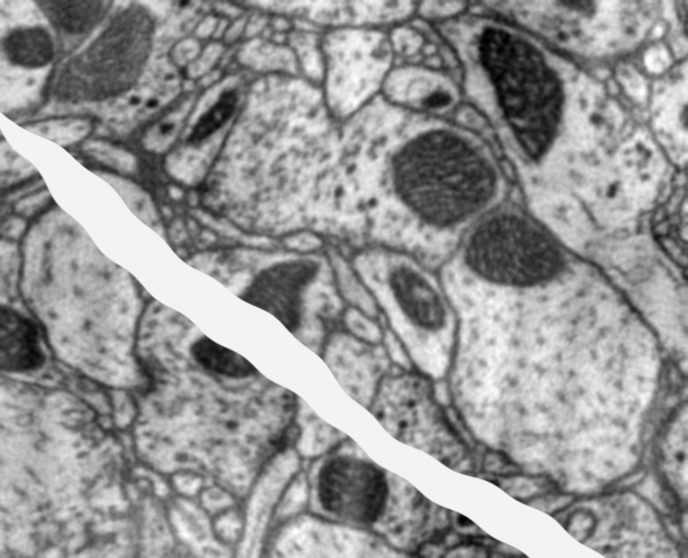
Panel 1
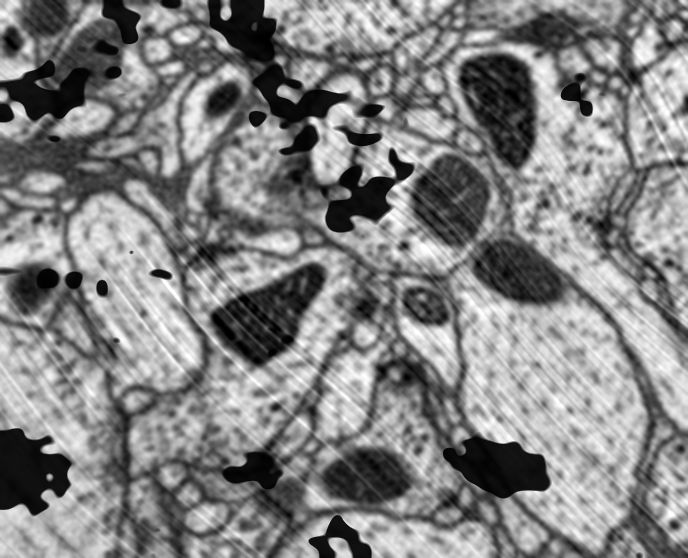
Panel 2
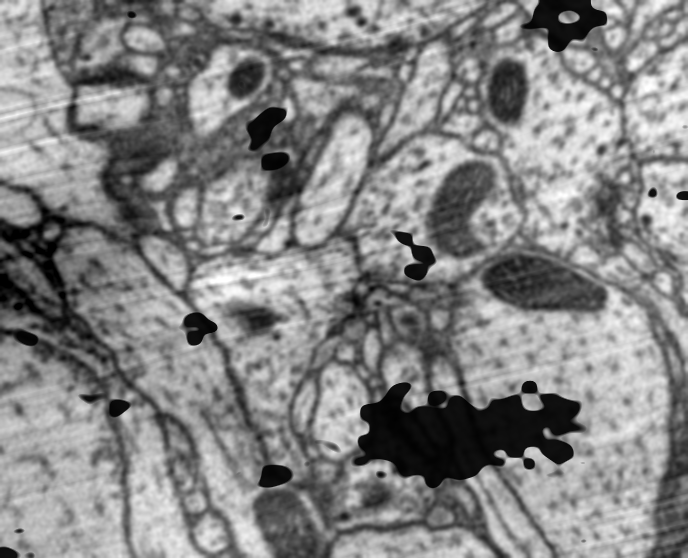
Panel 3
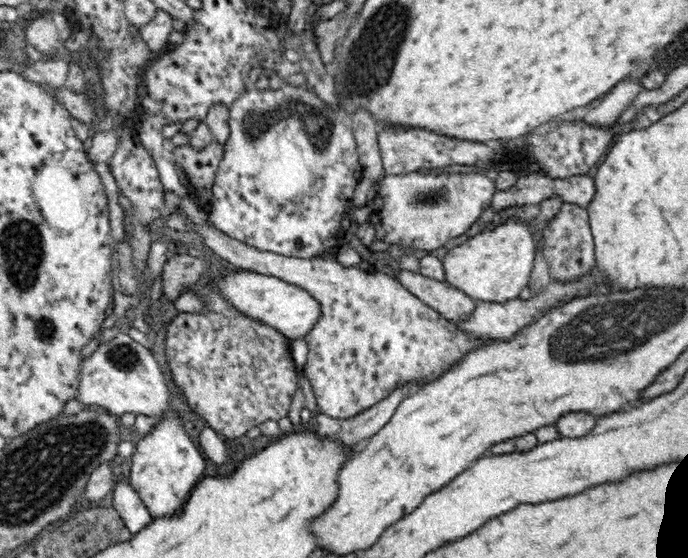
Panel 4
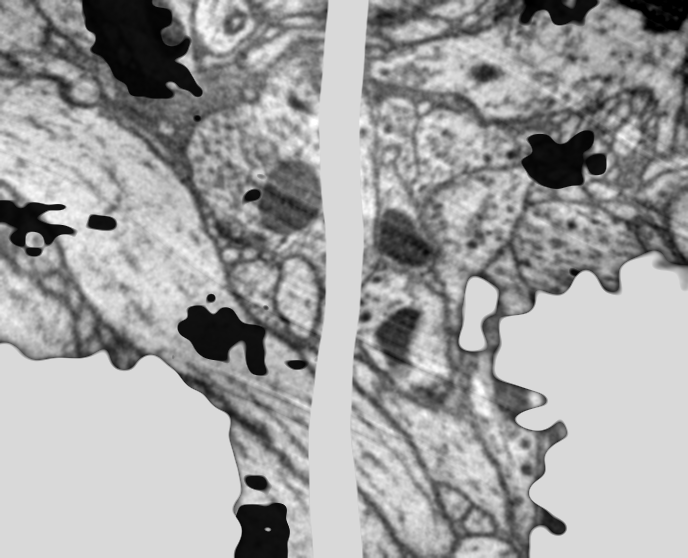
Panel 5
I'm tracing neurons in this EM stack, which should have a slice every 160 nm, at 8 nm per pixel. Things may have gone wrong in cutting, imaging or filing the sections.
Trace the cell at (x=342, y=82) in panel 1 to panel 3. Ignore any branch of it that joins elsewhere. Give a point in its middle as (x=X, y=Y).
(x=326, y=201)

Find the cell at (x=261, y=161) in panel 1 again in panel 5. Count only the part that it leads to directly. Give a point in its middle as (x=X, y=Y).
(x=476, y=214)

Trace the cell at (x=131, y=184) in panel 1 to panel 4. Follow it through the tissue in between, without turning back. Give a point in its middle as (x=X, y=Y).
(x=596, y=353)

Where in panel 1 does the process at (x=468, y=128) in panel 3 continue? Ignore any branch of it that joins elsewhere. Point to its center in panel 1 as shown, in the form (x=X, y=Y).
(x=432, y=91)

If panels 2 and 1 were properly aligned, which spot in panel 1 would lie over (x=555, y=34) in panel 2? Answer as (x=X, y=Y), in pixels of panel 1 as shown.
(x=568, y=27)

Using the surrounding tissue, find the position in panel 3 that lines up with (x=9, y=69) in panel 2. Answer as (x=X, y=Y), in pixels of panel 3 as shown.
(x=13, y=62)

